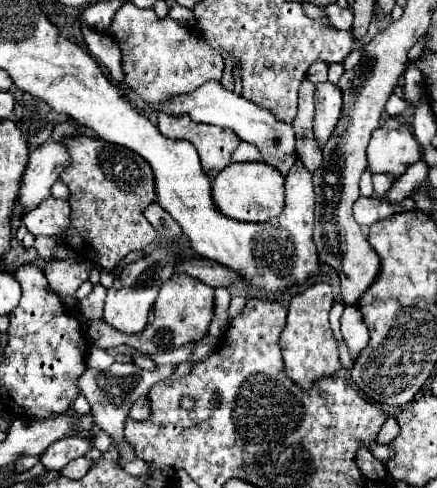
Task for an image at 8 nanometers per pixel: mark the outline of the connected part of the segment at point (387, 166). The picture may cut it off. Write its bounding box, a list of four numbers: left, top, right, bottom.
[368,119,420,179]

